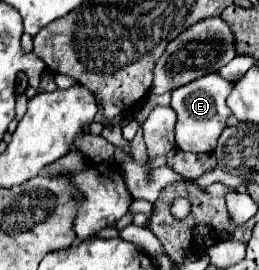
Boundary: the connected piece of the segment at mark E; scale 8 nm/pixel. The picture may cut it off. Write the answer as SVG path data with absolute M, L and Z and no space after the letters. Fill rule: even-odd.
M218 73L204 75L184 87L178 87L172 91L172 109L178 115L176 123L176 147L182 151L192 151L192 153L204 153L204 151L214 151L216 141L226 127L226 119L232 113L226 107L226 97L232 91L232 83L222 79Z

